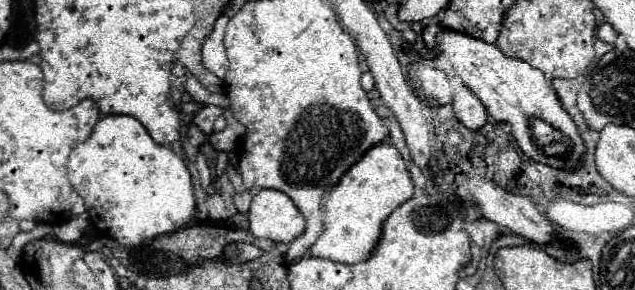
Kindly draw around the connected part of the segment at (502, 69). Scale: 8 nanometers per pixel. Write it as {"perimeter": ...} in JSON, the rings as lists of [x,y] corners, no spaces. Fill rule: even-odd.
{"perimeter":[[[442,30],[436,38],[436,48],[438,50],[442,48],[442,54],[452,62],[452,66],[454,66],[456,74],[462,78],[462,82],[480,98],[480,102],[484,104],[488,114],[494,120],[508,122],[512,126],[512,136],[516,138],[520,150],[526,156],[530,156],[538,162],[550,164],[554,168],[572,170],[572,168],[580,166],[580,158],[586,152],[584,140],[582,140],[572,116],[562,108],[558,94],[552,88],[550,78],[542,70],[530,66],[524,60],[510,58],[496,44],[490,44],[478,36],[456,32],[456,30]],[[530,118],[540,118],[540,120],[552,124],[554,128],[558,128],[562,134],[566,134],[572,140],[572,150],[562,156],[540,154],[540,150],[534,146],[534,142],[530,138]]]}

